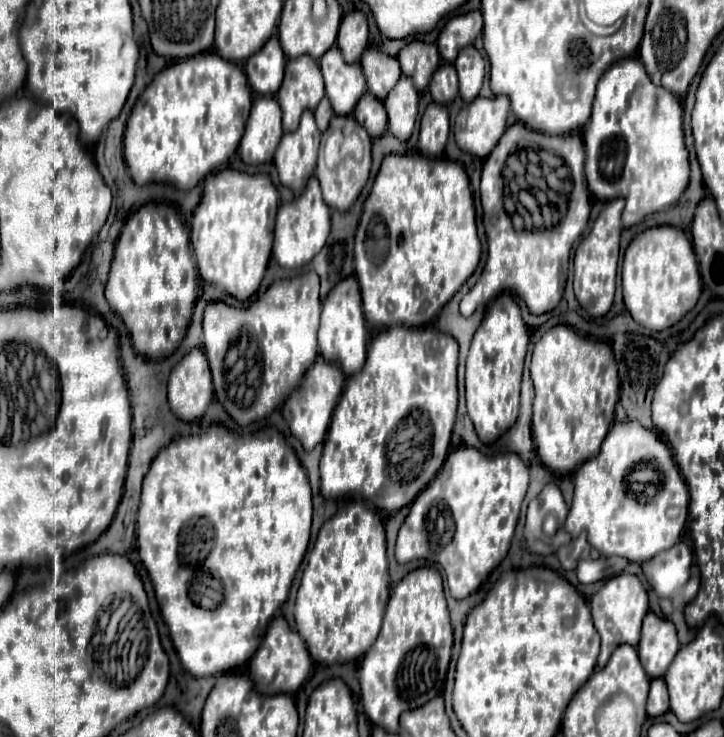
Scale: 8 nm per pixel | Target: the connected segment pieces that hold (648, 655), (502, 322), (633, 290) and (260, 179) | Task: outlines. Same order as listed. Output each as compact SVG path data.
M649 611L643 619L643 631L637 651L649 677L665 675L667 667L671 665L671 661L679 651L675 625Z
M509 293L499 295L489 305L483 323L475 331L465 373L467 411L479 439L485 443L495 441L503 431L507 431L515 423L519 415L519 387L527 345L529 329L521 319L521 309L517 301Z
M659 225L635 235L623 257L623 301L631 317L651 329L663 331L677 323L691 311L701 295L701 275L697 273L697 259L691 241L683 229Z
M227 167L215 175L207 175L203 197L191 221L191 243L201 277L237 299L251 297L271 257L277 207L279 193L267 173L251 175Z

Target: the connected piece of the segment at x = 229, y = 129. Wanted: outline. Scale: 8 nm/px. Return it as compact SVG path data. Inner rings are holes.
M205 51L191 59L179 59L177 63L157 73L137 99L125 127L125 161L133 181L137 185L167 181L179 189L191 189L207 173L225 167L243 135L245 121L251 111L251 101L253 91L241 65L221 59L221 55L215 51Z

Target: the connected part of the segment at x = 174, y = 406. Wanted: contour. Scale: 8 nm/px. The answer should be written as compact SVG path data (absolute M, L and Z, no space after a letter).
M201 347L191 349L169 375L169 407L183 419L199 419L213 397L211 371Z

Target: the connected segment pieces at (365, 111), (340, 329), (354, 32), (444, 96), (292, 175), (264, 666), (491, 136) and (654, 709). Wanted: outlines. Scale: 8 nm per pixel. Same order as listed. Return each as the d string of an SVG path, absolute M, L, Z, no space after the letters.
M363 93L357 101L357 107L353 111L355 119L369 131L369 135L375 139L387 131L387 119L385 119L385 105L381 99L373 99L373 95Z
M349 275L349 279L343 279L341 283L337 283L329 291L327 301L323 301L321 327L319 327L319 351L327 361L339 361L345 375L353 375L361 371L365 363L367 327L365 327L365 317L361 311L361 293L359 293L359 283L355 275Z
M363 11L345 13L337 35L337 47L343 51L347 63L359 61L363 49L367 47L367 37L369 37L367 15Z
M441 63L441 67L437 67L433 79L429 81L429 93L435 103L443 105L449 105L455 99L459 87L457 87L457 71L451 63Z
M303 111L301 123L295 131L285 133L277 147L275 165L281 177L281 183L293 189L295 195L305 187L305 179L313 175L319 149L319 129L311 111Z
M279 617L267 627L267 633L257 653L249 663L249 675L255 681L257 689L265 695L293 693L307 679L311 667L313 667L313 661L309 659L309 651L305 651L305 643L301 643L301 637L297 635L297 631L287 625L285 617Z
M497 95L497 97L491 97L491 99L485 99L485 97L477 97L473 99L473 103L467 103L459 115L457 115L457 121L455 121L455 141L457 145L475 155L475 157L487 157L489 151L497 145L499 137L503 135L505 131L505 123L507 123L507 115L509 115L509 107L511 107L511 101L509 97L505 95Z
M651 679L651 689L649 689L649 699L647 699L647 713L651 717L663 715L669 709L669 695L667 695L667 685L663 679Z

